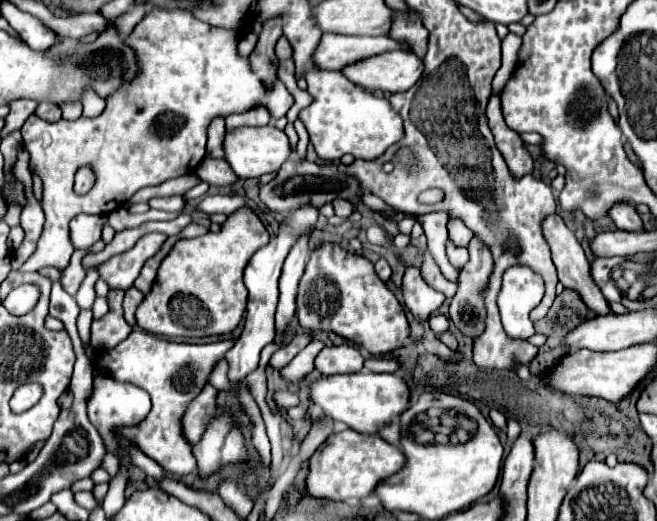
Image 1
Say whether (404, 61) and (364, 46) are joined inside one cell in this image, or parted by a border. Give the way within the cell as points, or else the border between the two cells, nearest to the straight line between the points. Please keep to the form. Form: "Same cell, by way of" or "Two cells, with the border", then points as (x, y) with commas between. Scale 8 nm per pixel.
Two cells, with the border (340, 71), (347, 65), (355, 63), (355, 61), (374, 57), (379, 53), (408, 50)

